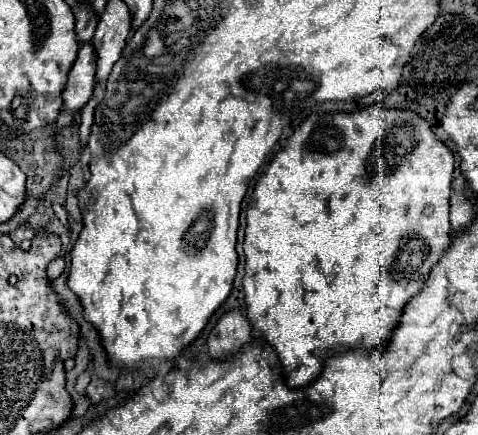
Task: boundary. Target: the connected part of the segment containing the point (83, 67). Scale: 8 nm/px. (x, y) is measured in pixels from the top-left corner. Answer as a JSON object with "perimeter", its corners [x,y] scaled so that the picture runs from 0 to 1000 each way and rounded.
{"perimeter":[[[174,101],[144,166],[144,189],[132,211],[132,234],[140,253],[169,253],[182,239],[199,198],[199,161],[203,161],[203,133],[195,106]]]}

